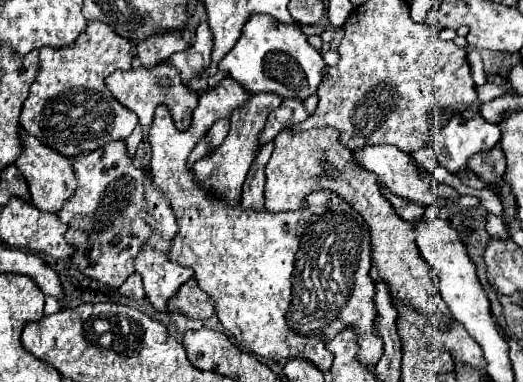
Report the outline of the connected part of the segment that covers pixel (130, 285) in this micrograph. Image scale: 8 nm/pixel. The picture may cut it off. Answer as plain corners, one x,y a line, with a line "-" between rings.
132,273
122,287
118,289
122,295
130,297
130,299
142,299
144,297
144,289
142,289
142,277
138,277
138,273

